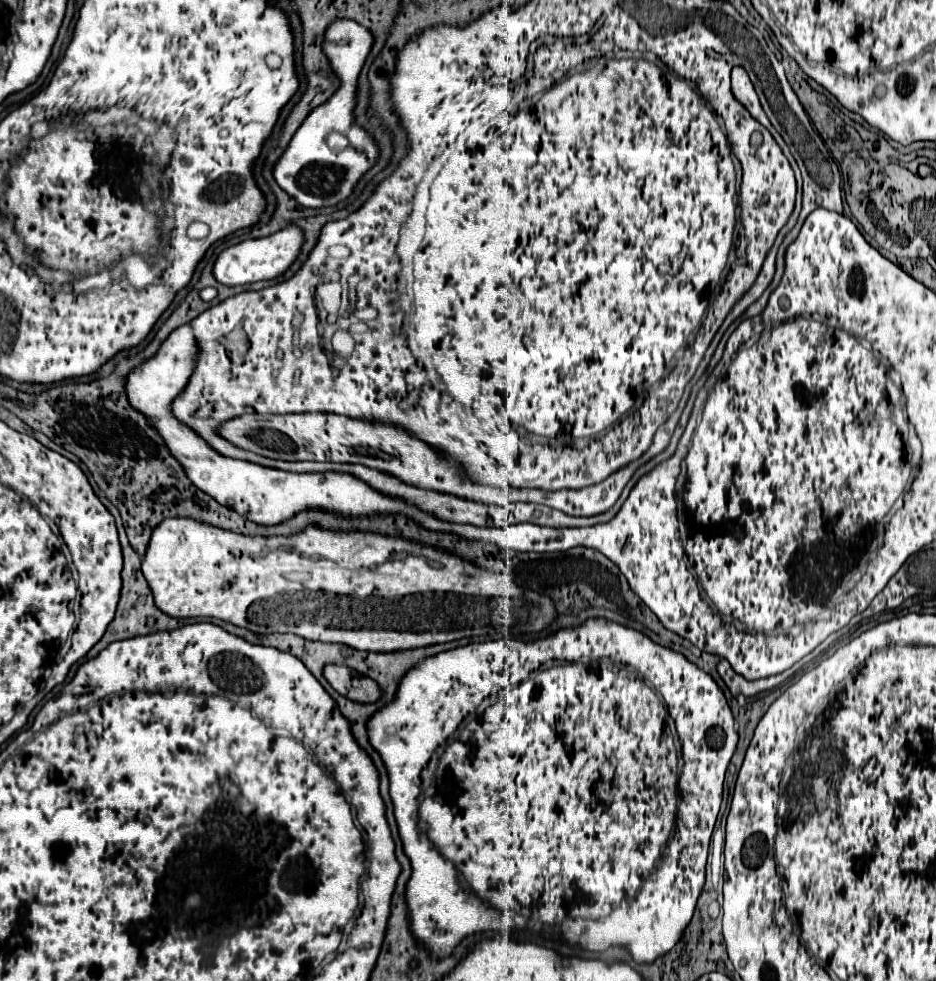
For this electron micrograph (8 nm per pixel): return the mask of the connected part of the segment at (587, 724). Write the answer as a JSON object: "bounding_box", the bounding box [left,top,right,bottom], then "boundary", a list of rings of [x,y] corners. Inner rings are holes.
{"bounding_box":[367,619,739,963],"boundary":[[[589,619],[589,621],[585,621],[581,627],[563,629],[563,631],[559,631],[559,633],[551,635],[551,637],[545,637],[545,639],[539,639],[539,641],[533,641],[533,643],[525,643],[525,641],[513,637],[497,639],[497,641],[485,641],[485,643],[471,643],[471,645],[465,645],[465,647],[457,647],[457,649],[453,649],[453,651],[445,651],[445,653],[427,657],[423,663],[419,663],[415,669],[411,669],[411,671],[403,677],[403,681],[399,683],[399,689],[397,689],[397,695],[395,695],[393,703],[389,703],[385,709],[381,709],[379,713],[375,713],[375,715],[371,717],[371,721],[369,721],[369,725],[367,725],[367,733],[369,733],[371,745],[379,751],[383,763],[387,765],[389,779],[391,779],[391,799],[393,799],[393,805],[395,805],[395,819],[397,819],[397,825],[399,825],[399,835],[401,835],[401,841],[403,841],[405,855],[411,859],[411,867],[413,867],[411,879],[409,879],[409,883],[407,883],[407,905],[409,905],[411,931],[413,931],[415,939],[419,939],[425,947],[429,947],[435,957],[441,959],[441,957],[451,955],[453,949],[459,945],[459,941],[461,941],[463,937],[467,937],[467,935],[471,935],[471,933],[477,933],[477,931],[489,931],[492,928],[494,932],[500,931],[501,934],[508,932],[509,934],[515,925],[517,930],[526,930],[530,923],[530,917],[524,917],[517,913],[531,915],[533,919],[539,919],[539,921],[543,921],[543,923],[555,923],[555,921],[561,921],[563,917],[569,915],[569,918],[563,920],[566,925],[566,938],[557,934],[548,935],[548,938],[559,938],[572,947],[591,949],[591,951],[603,951],[603,949],[607,949],[607,947],[611,947],[611,945],[623,945],[623,947],[629,947],[629,951],[631,951],[631,955],[633,955],[633,959],[635,959],[637,963],[651,963],[651,961],[655,961],[657,957],[661,957],[661,955],[665,955],[669,949],[673,949],[673,945],[681,939],[681,933],[683,933],[683,929],[687,927],[687,923],[691,921],[691,915],[693,915],[695,905],[697,905],[697,897],[699,897],[699,893],[701,893],[701,889],[703,889],[703,883],[705,883],[705,863],[707,863],[710,853],[711,846],[709,844],[711,844],[713,825],[716,823],[717,813],[719,813],[722,803],[723,779],[725,779],[727,765],[729,765],[729,761],[731,761],[735,753],[737,739],[739,739],[739,737],[737,737],[737,731],[735,731],[735,723],[733,723],[731,709],[729,709],[729,705],[727,705],[727,701],[725,701],[725,695],[723,695],[721,689],[717,687],[717,683],[715,683],[707,673],[703,673],[699,667],[695,667],[693,663],[689,663],[681,653],[675,653],[675,651],[671,651],[671,649],[665,649],[665,647],[653,643],[649,637],[645,637],[643,633],[639,633],[639,631],[635,631],[635,629],[625,629],[623,625],[611,623],[611,621],[605,621],[605,619]],[[667,717],[675,717],[675,729],[677,729],[679,741],[681,741],[681,753],[685,765],[683,765],[680,775],[679,769],[675,769],[675,747],[673,747],[671,741],[667,739]],[[449,739],[455,739],[455,741],[451,741],[451,743],[447,745],[445,759],[443,759],[445,767],[439,769],[439,773],[437,773],[437,775],[439,775],[439,781],[441,781],[441,787],[437,785],[435,789],[431,789],[431,793],[423,793],[423,795],[425,795],[425,801],[421,801],[421,807],[419,807],[419,797],[423,791],[421,772],[427,767],[427,763],[429,763],[433,751],[435,751],[437,747],[441,747],[443,741],[449,741]],[[419,827],[421,827],[421,831],[425,831],[425,833],[429,835],[429,839],[431,839],[439,849],[435,849],[435,845],[431,845],[431,841],[427,841],[427,837],[423,837],[423,833],[419,833]],[[439,851],[443,853],[445,859],[449,859],[449,861],[447,861],[447,909],[437,909],[437,895],[439,895],[439,859],[441,859],[441,857],[439,857]],[[455,869],[465,877],[467,887],[469,887],[477,897],[471,897],[471,893],[467,893],[467,889],[463,889],[463,883],[459,881],[459,873],[455,873]]]}

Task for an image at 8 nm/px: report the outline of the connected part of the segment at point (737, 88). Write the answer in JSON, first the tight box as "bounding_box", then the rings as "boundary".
{"bounding_box":[731,67,779,137],"boundary":[[[735,67],[735,69],[733,69],[733,73],[731,73],[731,91],[733,91],[735,99],[741,101],[741,105],[751,113],[753,119],[757,119],[757,121],[759,121],[763,127],[767,127],[775,137],[779,137],[779,133],[771,127],[767,115],[763,113],[763,109],[761,109],[761,105],[759,105],[759,97],[757,97],[757,93],[755,93],[755,89],[753,89],[753,83],[749,81],[749,77],[747,77],[747,73],[745,73],[743,67]]]}

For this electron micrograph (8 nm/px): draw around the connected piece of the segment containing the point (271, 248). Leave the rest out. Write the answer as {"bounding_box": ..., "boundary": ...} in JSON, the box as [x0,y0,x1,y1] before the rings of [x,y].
{"bounding_box":[213,225,305,285],"boundary":[[[289,225],[269,237],[261,239],[247,239],[229,249],[225,249],[213,267],[213,273],[219,283],[223,285],[247,285],[255,281],[269,281],[283,275],[299,257],[299,251],[305,243],[305,233],[299,225]]]}

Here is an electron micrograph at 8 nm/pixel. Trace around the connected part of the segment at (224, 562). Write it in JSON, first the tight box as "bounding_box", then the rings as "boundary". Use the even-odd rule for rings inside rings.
{"bounding_box":[141,517,557,653],"boundary":[[[169,517],[169,519],[163,519],[157,525],[157,529],[153,529],[145,557],[141,559],[141,571],[153,591],[155,605],[171,617],[217,617],[233,625],[251,629],[255,633],[293,633],[309,641],[341,643],[341,645],[347,645],[359,651],[371,651],[371,653],[391,653],[399,649],[417,649],[417,647],[457,641],[457,639],[479,635],[479,629],[511,629],[515,635],[541,633],[549,627],[549,621],[553,621],[557,613],[555,601],[549,595],[523,589],[521,585],[515,585],[513,581],[509,581],[509,577],[505,577],[503,573],[491,573],[485,567],[463,561],[459,555],[447,553],[443,549],[435,549],[431,545],[423,545],[419,541],[411,541],[403,537],[389,537],[389,535],[379,535],[369,531],[331,531],[319,525],[307,525],[307,529],[287,537],[285,535],[251,537],[251,535],[231,533],[227,529],[219,529],[213,525],[201,525],[199,521],[189,517],[175,517],[175,519]]]}

